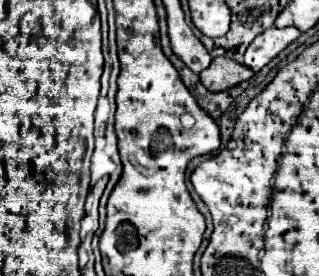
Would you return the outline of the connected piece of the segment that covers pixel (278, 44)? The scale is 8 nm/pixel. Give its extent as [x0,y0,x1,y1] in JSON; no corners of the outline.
[243,26,301,72]

